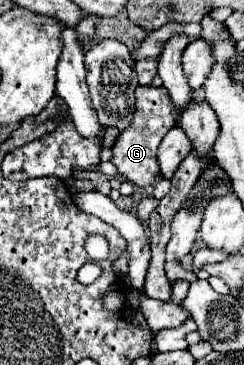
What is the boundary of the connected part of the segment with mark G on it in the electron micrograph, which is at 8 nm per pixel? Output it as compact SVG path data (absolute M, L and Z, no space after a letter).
M139 86L135 90L137 104L135 104L135 116L129 128L125 128L115 146L113 146L113 164L117 166L119 174L129 180L135 186L149 186L159 176L159 164L157 164L157 148L165 134L171 130L171 126L177 122L177 110L171 104L171 98L167 90L153 88L153 86Z

